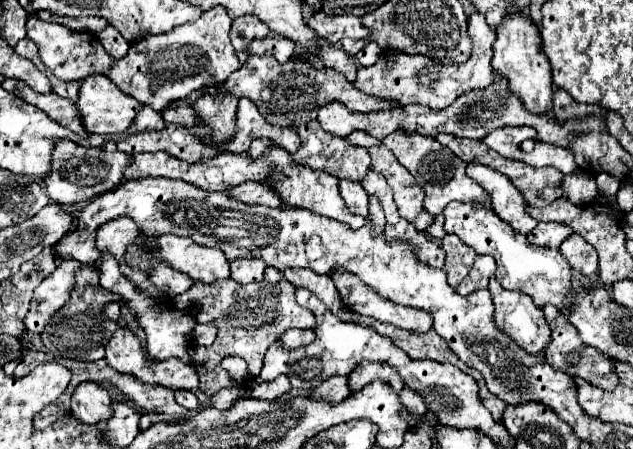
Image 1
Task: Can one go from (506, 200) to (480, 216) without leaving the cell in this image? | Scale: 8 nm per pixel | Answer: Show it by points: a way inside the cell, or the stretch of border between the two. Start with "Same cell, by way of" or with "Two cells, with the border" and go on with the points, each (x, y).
Two cells, with the border (492, 209), (511, 228), (514, 228), (519, 234), (526, 235)

